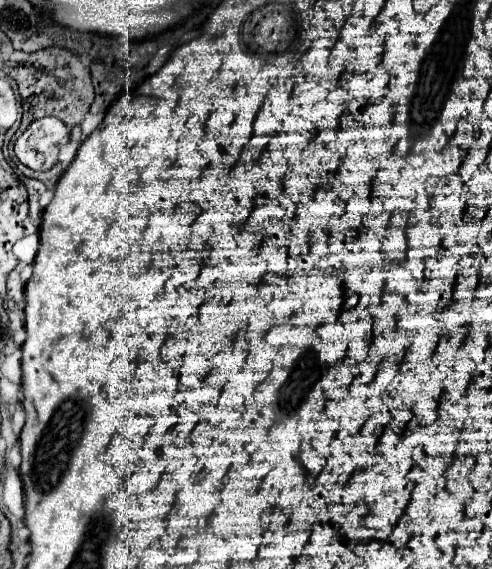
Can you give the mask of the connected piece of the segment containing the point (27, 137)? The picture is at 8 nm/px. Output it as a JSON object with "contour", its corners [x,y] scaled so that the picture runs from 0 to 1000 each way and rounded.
{"contour":[[[69,211],[33,246],[33,278],[65,299],[102,299],[118,288],[122,257],[138,253],[138,225],[126,211]]]}

